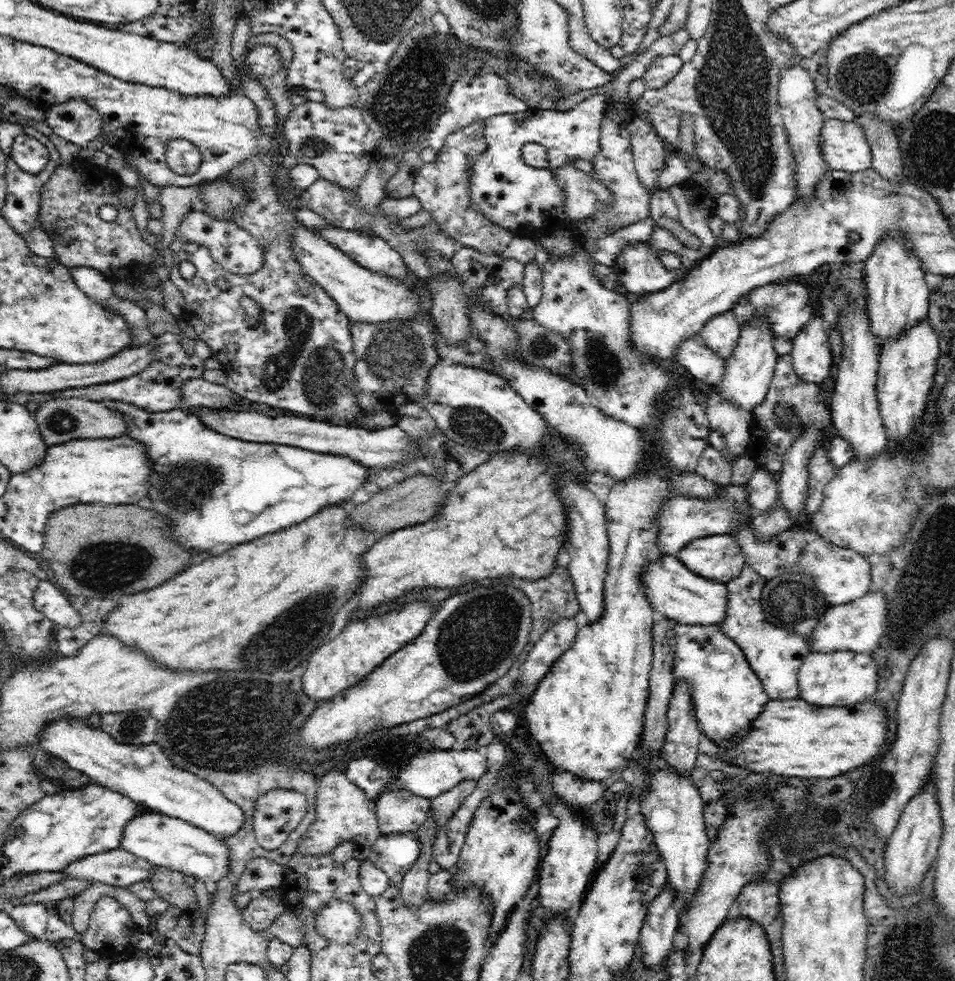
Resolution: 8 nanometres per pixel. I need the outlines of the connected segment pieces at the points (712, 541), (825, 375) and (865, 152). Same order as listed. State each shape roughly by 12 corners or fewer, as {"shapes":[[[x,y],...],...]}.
{"shapes":[[[730,533],[695,538],[678,557],[720,584],[747,565]],[[821,315],[793,339],[794,370],[820,386],[834,371]],[[825,119],[819,141],[828,169],[871,167],[856,121]]]}

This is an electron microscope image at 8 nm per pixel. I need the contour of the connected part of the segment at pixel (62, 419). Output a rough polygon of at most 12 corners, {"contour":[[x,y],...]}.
{"contour":[[43,400],[34,414],[47,445],[126,435],[105,402]]}

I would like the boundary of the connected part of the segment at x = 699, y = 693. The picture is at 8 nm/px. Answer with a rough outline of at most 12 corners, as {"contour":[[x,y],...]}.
{"contour":[[671,624],[701,731],[744,738],[770,700],[720,625]]}

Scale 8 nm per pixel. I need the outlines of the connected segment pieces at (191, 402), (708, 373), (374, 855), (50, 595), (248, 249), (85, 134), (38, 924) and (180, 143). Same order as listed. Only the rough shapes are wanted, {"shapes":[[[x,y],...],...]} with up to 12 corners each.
{"shapes":[[[203,377],[185,380],[186,407],[228,408],[237,397]],[[700,334],[684,340],[674,357],[693,377],[718,384],[725,358]],[[417,832],[382,834],[369,859],[400,887],[419,856]],[[53,580],[38,583],[33,604],[54,631],[80,615]],[[192,210],[174,238],[203,244],[231,274],[263,266],[254,237],[234,221]],[[84,99],[51,106],[54,137],[86,147],[103,132],[102,115]],[[44,903],[10,906],[22,932],[45,939],[49,915]],[[184,138],[168,140],[166,161],[177,175],[201,167],[201,152]]]}

